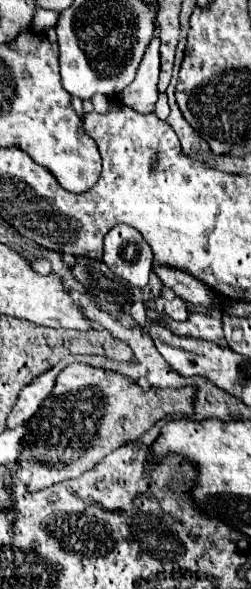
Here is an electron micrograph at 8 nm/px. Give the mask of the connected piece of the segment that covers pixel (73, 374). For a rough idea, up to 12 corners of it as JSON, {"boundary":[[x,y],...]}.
{"boundary":[[70,363],[26,423],[28,491],[80,477],[196,387]]}

